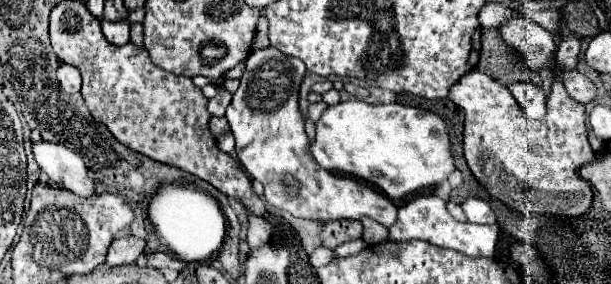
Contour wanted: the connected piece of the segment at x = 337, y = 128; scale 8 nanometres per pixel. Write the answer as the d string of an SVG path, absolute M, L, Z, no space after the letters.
M350 99L344 103L328 105L316 123L316 139L310 143L310 155L322 169L360 177L380 187L390 199L400 199L416 189L442 183L454 171L446 123L432 111L400 103L370 105L360 99Z

